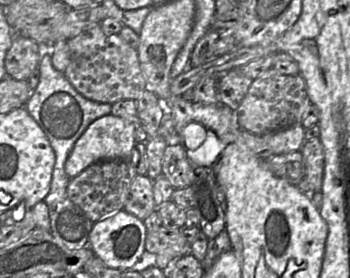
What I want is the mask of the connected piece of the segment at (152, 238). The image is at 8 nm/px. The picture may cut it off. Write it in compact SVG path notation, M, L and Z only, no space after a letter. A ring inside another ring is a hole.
M161 226L157 231L147 232L145 251L178 259L190 254L190 245L184 238L181 229L168 229Z

